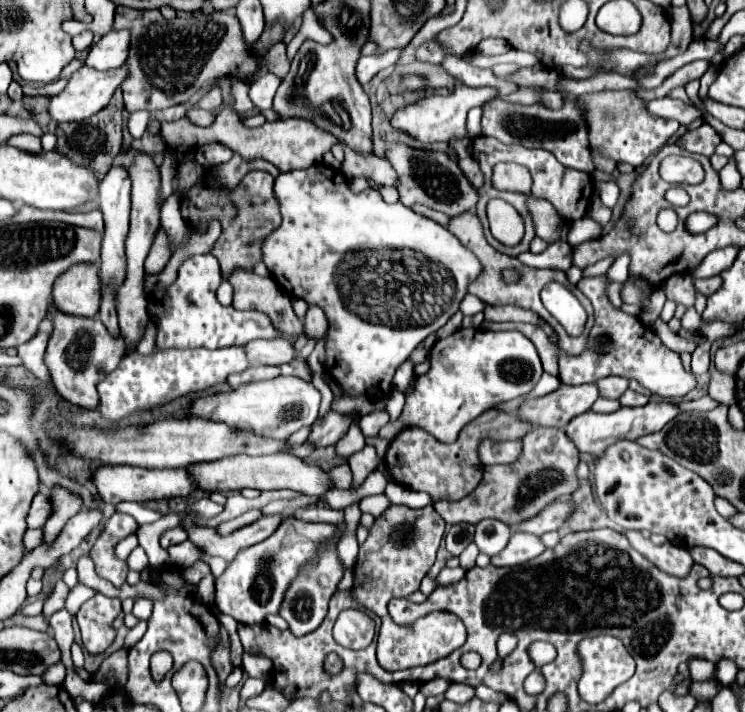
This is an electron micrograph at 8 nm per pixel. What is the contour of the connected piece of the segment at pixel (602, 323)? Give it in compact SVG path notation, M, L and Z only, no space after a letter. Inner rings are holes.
M588 277L576 285L594 307L594 327L588 335L588 345L580 355L568 355L558 349L558 367L560 367L560 381L564 385L584 385L596 383L602 377L618 375L624 379L636 379L644 389L654 395L678 399L690 393L696 387L696 379L692 373L684 371L680 355L670 351L662 345L654 329L644 325L638 317L626 315L620 309L614 309L606 297L606 277Z

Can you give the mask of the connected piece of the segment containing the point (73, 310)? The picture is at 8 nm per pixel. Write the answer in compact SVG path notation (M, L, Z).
M78 263L70 267L52 291L56 295L54 305L70 315L78 317L96 317L100 307L100 275L94 263Z

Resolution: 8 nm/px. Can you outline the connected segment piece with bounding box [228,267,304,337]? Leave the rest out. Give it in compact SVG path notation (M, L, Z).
M236 269L228 281L234 287L234 307L240 311L260 311L264 315L268 315L272 319L272 325L280 331L282 337L298 337L304 333L304 325L302 321L294 315L292 311L292 303L290 295L282 288L282 286L273 277L260 277L254 271L246 271L246 269Z

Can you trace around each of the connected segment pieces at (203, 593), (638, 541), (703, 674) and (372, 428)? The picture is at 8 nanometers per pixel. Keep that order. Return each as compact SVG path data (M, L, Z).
M212 575L204 577L204 579L198 583L198 599L200 599L208 609L214 607L214 577L212 577Z
M628 531L626 535L630 543L634 543L634 549L638 549L648 561L652 561L664 573L670 573L674 577L686 577L694 565L688 551L682 547L676 547L674 543L654 545L650 539L642 537L638 531Z
M702 657L688 659L688 669L690 669L690 677L694 681L706 681L708 677L712 677L716 673L714 663L708 659L702 659Z
M376 409L376 411L368 413L368 415L364 415L358 425L360 425L364 437L376 437L378 431L380 431L388 421L390 421L388 411L386 411L386 409Z

